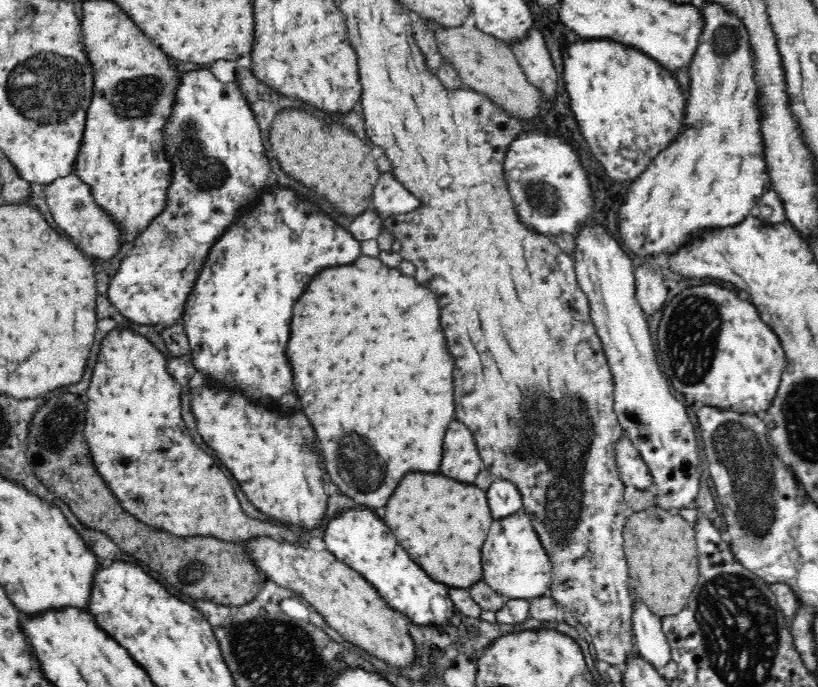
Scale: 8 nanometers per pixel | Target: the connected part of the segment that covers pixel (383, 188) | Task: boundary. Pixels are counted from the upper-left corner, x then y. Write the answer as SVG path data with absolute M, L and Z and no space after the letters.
M391 171L379 176L373 190L371 204L383 219L415 210L419 201L403 187Z

